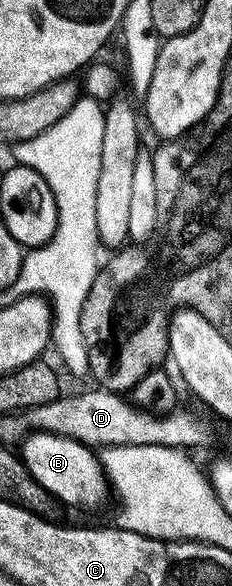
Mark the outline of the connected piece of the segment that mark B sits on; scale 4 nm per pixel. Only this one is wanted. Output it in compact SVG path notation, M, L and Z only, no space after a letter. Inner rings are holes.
M36 432L26 437L20 444L20 455L25 462L26 468L32 474L32 478L38 485L49 494L55 501L67 504L70 508L98 508L108 496L108 481L106 471L102 468L101 459L93 456L91 449L80 443L79 440L64 438L47 432Z

